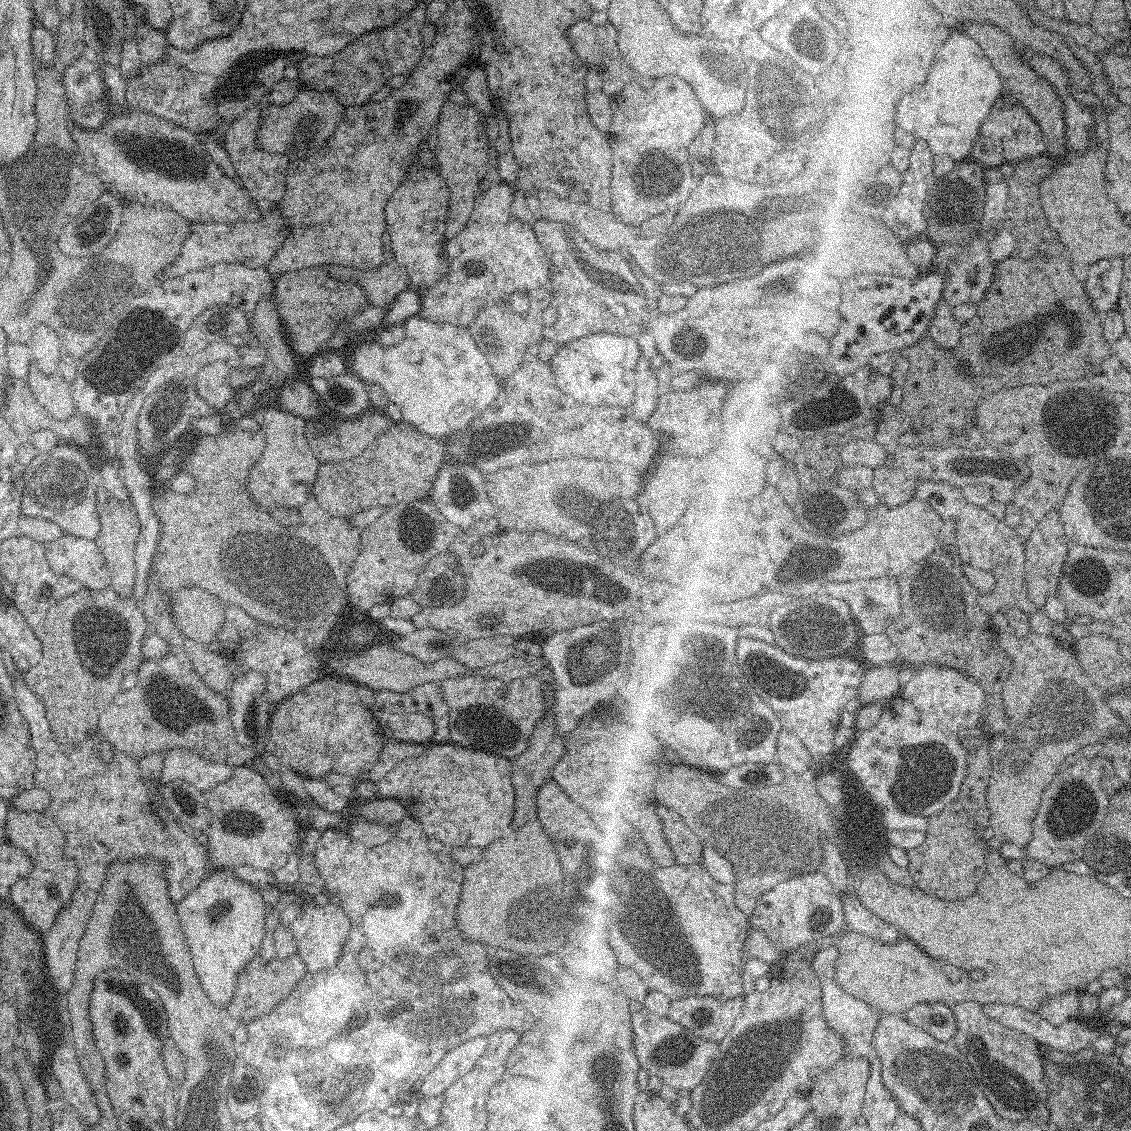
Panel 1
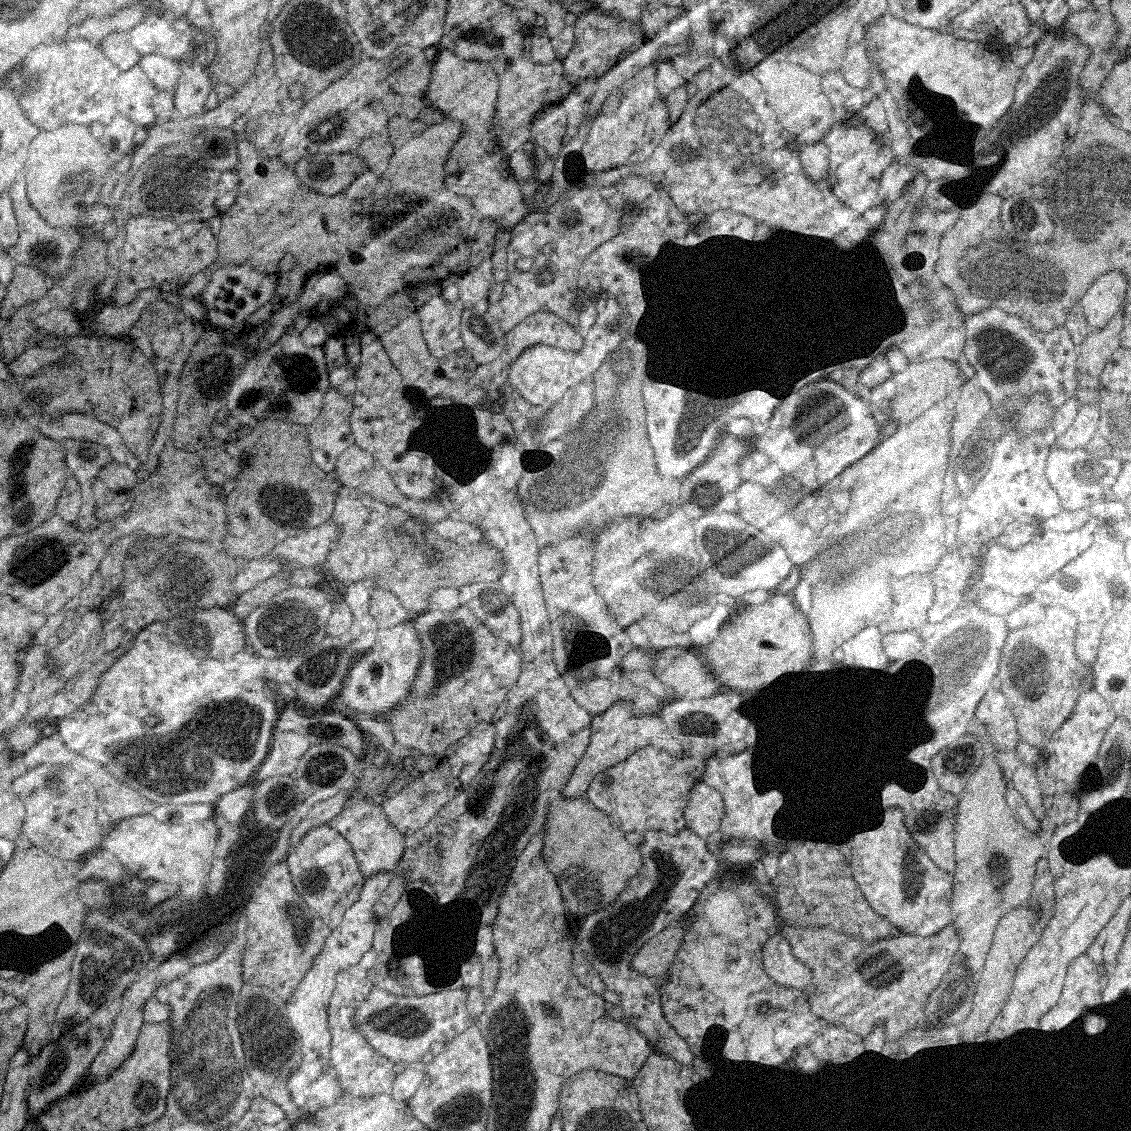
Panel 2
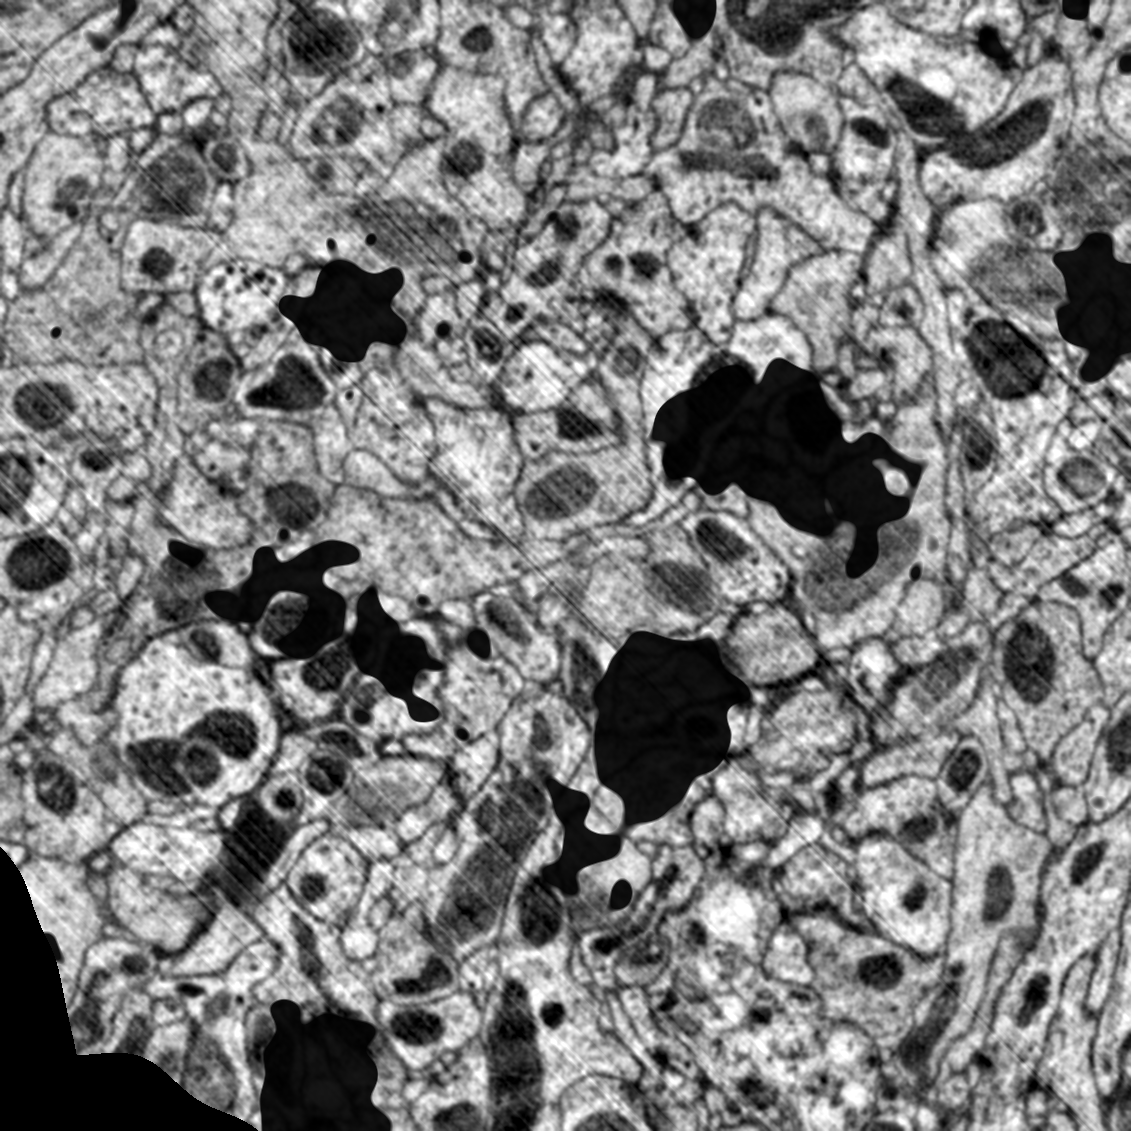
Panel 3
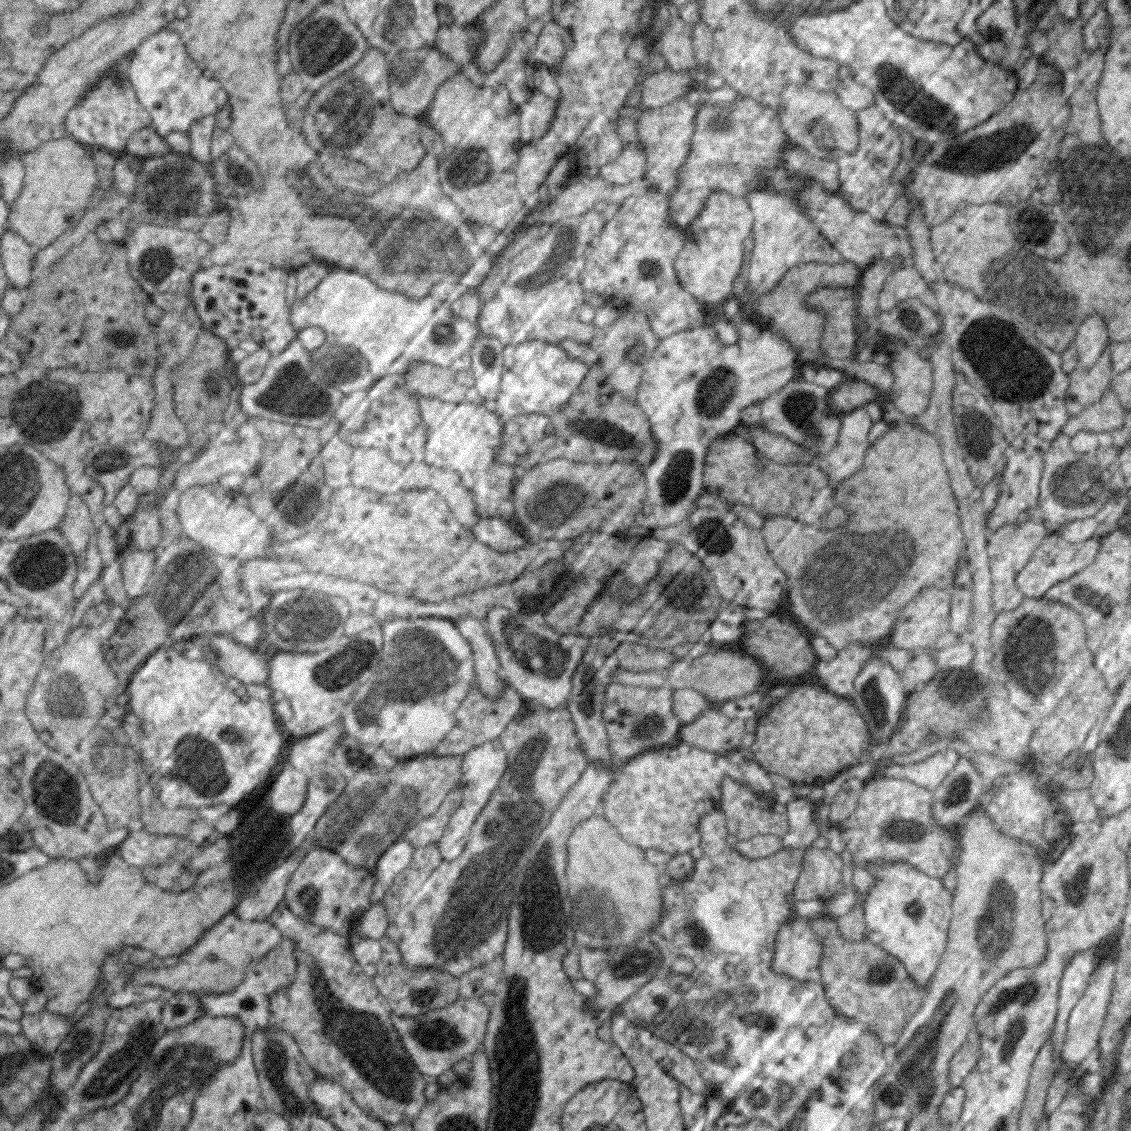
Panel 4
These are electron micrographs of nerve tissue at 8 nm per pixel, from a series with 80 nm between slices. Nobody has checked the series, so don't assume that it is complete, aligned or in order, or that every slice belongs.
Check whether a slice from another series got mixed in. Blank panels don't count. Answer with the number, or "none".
none

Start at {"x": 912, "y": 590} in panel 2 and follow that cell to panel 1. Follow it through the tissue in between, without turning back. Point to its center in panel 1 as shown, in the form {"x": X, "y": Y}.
{"x": 198, "y": 616}

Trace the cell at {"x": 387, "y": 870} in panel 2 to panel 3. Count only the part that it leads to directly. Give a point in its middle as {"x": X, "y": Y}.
{"x": 374, "y": 844}

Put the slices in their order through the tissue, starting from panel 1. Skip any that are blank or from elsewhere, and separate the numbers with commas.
1, 4, 3, 2

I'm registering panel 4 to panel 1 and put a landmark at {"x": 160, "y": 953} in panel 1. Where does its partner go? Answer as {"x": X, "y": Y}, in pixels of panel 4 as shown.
{"x": 973, "y": 961}

